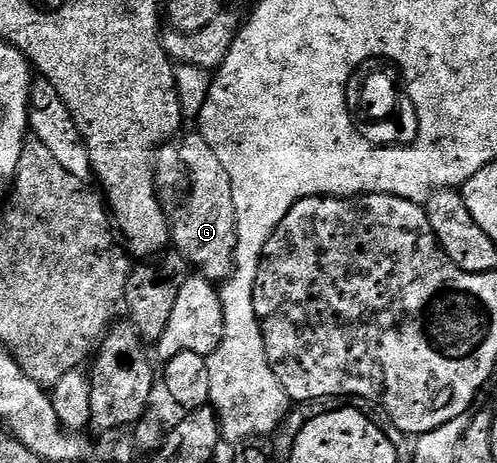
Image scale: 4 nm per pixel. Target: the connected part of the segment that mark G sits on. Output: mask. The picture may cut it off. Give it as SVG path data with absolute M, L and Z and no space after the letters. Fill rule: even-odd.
M202 140L196 142L172 141L164 145L153 159L155 184L159 196L159 203L167 217L167 224L171 227L171 242L193 265L198 273L209 281L222 284L231 277L235 268L235 208L233 206L233 184L229 184L229 172L221 165L221 160L209 148L209 144Z

